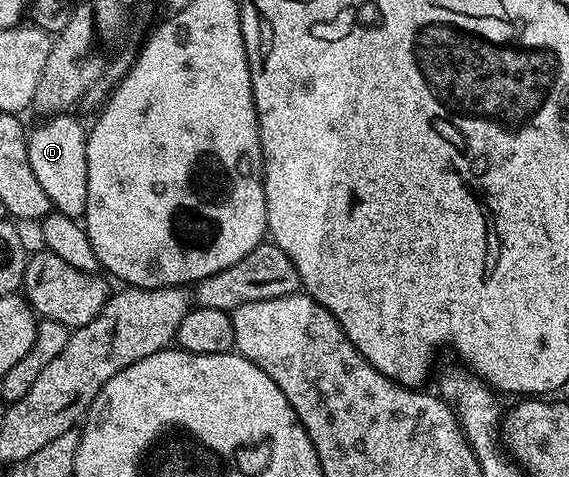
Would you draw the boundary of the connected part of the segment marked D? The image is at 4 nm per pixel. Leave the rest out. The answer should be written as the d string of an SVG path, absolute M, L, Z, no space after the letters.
M65 112L62 114L51 115L41 126L31 127L30 133L27 135L28 139L28 159L30 160L30 168L34 168L34 176L38 179L38 184L42 184L42 188L46 188L46 196L52 201L52 210L64 214L66 217L75 218L77 220L83 219L84 209L86 208L86 144L88 143L88 136L86 133L86 126L83 126L78 119L75 118L75 113Z

